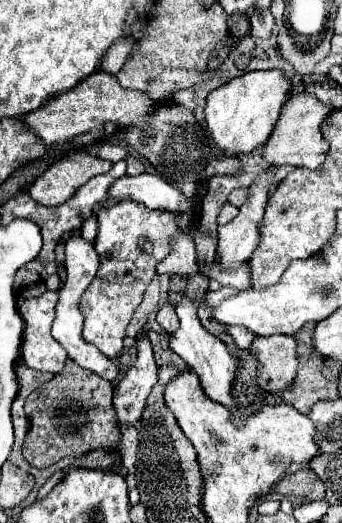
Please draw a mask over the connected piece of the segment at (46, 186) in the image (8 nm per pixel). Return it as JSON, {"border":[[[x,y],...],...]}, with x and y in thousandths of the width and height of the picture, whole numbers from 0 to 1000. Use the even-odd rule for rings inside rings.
{"border":[[[222,287],[152,314],[82,367],[123,394],[170,394],[205,382],[263,340],[310,333],[322,321],[327,310],[263,298],[251,287]]]}

